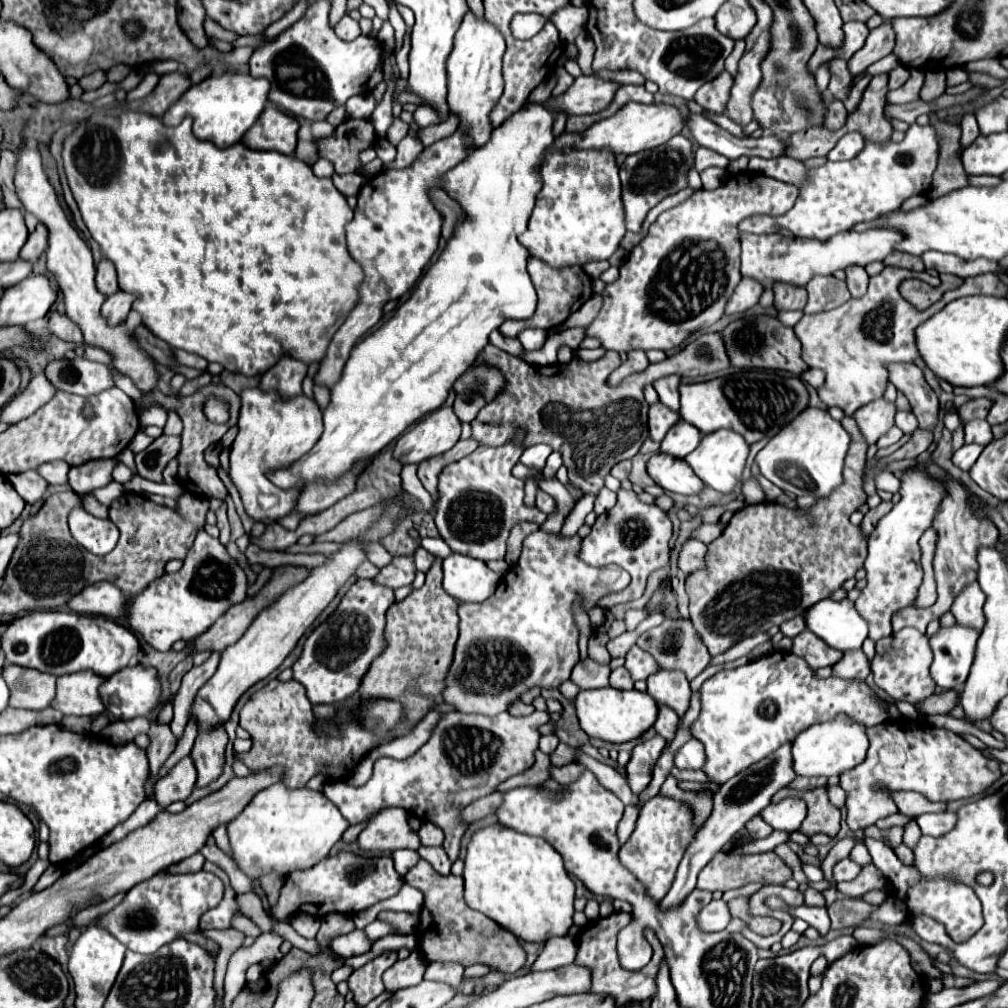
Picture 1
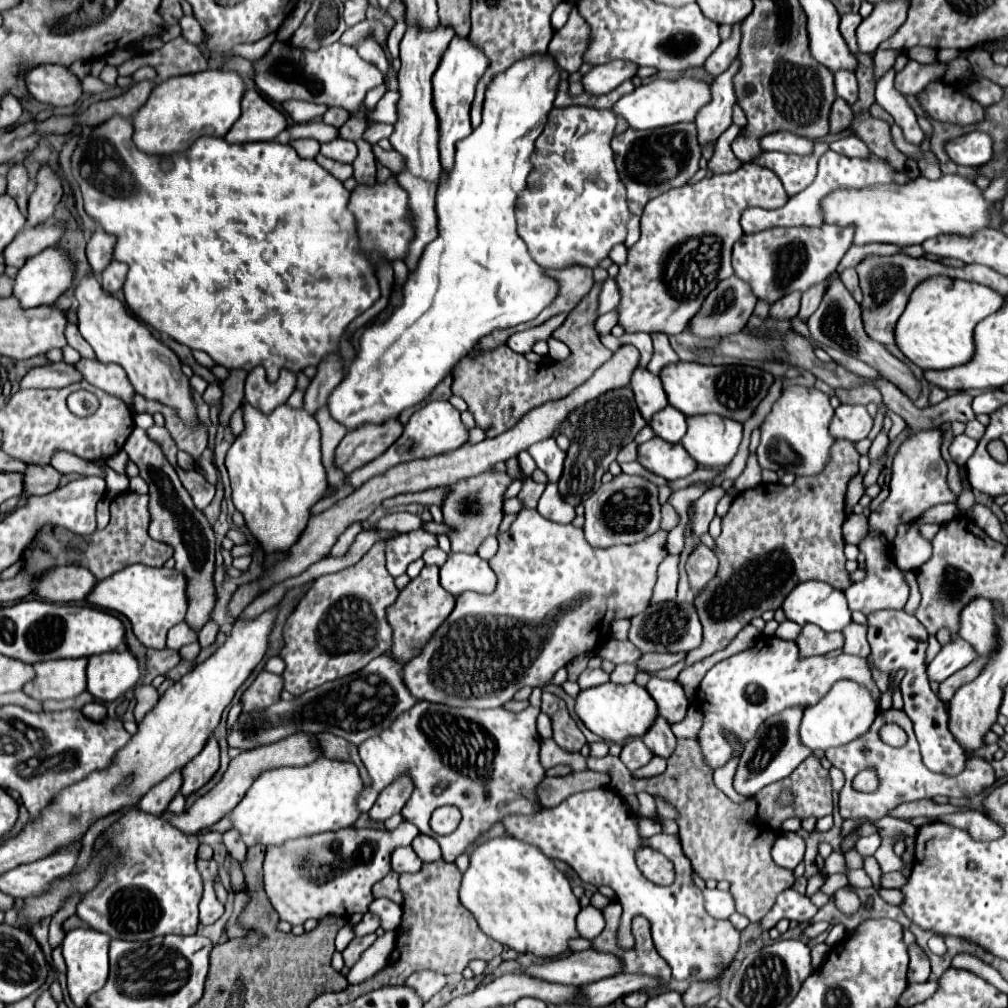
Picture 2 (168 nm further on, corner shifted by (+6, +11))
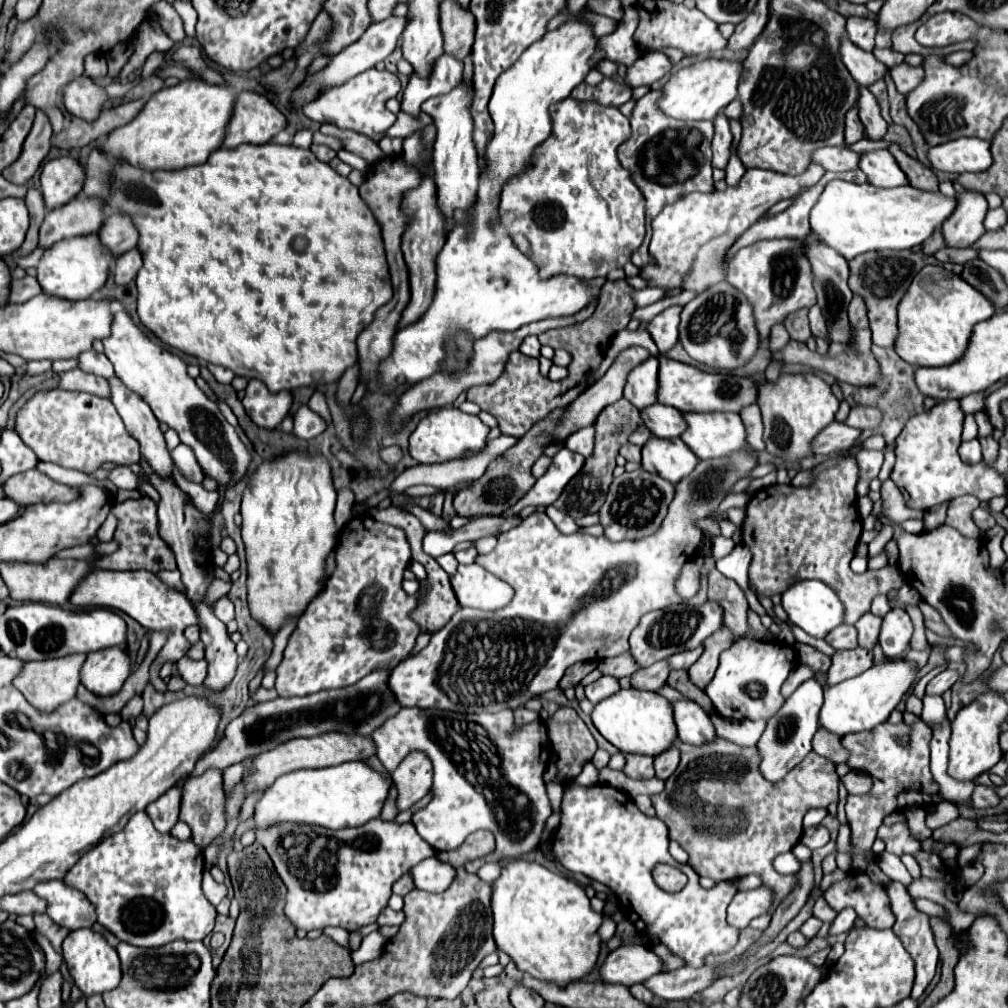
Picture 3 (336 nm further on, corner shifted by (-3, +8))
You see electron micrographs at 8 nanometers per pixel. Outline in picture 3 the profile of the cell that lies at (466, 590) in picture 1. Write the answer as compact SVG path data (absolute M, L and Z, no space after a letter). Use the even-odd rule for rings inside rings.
M476 564L458 566L458 572L450 578L450 582L460 606L486 612L504 608L514 594L510 584Z

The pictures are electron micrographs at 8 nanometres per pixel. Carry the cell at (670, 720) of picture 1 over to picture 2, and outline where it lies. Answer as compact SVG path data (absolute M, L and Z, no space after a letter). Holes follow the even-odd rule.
M657 715L657 719L649 727L649 731L643 735L643 741L653 751L653 755L659 755L665 759L673 753L675 743L677 743L675 735L671 733L671 725L661 715Z

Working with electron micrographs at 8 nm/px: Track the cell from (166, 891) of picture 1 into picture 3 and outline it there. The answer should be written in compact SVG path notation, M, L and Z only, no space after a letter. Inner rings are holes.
M136 812L122 832L102 840L88 850L72 870L64 876L72 888L84 892L96 906L98 922L106 926L122 942L140 948L160 948L174 940L204 940L216 920L216 908L202 894L204 854L192 840L176 840L172 834L160 834L146 812Z

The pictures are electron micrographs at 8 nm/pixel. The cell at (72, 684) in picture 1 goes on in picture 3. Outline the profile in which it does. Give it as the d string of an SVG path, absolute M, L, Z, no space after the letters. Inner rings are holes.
M72 654L68 658L54 658L44 662L24 662L24 670L12 680L12 684L24 694L24 698L42 712L52 712L60 704L72 700L76 696L76 688L80 686L80 666L84 662L84 654Z

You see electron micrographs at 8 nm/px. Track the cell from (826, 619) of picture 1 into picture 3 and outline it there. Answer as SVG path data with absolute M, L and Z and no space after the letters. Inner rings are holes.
M802 580L792 584L782 594L782 608L788 614L788 622L794 626L800 626L804 632L808 632L814 638L824 638L830 630L842 624L844 620L844 606L834 594L834 590L828 590L828 586L820 580Z

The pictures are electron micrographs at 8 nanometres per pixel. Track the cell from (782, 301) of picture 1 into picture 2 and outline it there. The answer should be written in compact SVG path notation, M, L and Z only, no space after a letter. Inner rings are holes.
M795 291L791 295L785 295L783 299L775 301L771 305L771 317L775 319L791 319L793 315L799 313L799 301L801 301L801 293Z

